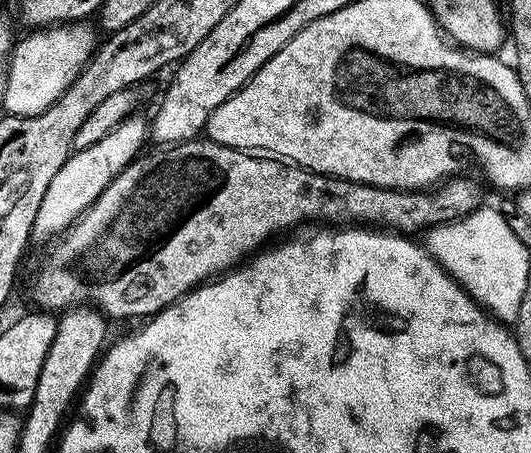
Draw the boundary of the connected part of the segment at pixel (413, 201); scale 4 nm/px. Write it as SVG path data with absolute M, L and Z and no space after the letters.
M198 138L195 140L189 140L186 144L175 144L172 145L168 149L169 152L166 154L165 157L162 158L161 164L153 165L149 164L146 166L145 169L140 172L137 169L138 165L136 163L129 164L125 167L120 174L113 179L108 186L105 187L103 190L103 194L99 194L99 198L97 201L88 208L87 211L82 214L81 219L77 221L76 224L73 225L72 228L69 229L68 232L64 233L56 241L57 244L54 246L53 249L49 252L49 261L46 262L45 265L42 266L41 269L37 272L37 281L33 284L33 300L38 309L44 310L46 313L49 314L61 314L64 313L66 310L73 310L76 309L78 306L89 306L92 305L94 309L98 313L104 314L106 317L112 318L114 316L117 320L129 320L132 316L145 316L141 318L152 318L157 315L157 313L162 312L164 308L168 308L169 305L174 304L175 301L180 300L182 296L186 296L188 292L193 291L195 288L200 288L202 284L212 281L214 278L246 263L256 253L258 250L264 249L266 245L270 243L269 236L277 236L280 232L285 232L288 228L297 228L300 226L304 220L322 220L322 225L325 226L345 226L345 225L353 225L353 226L372 226L374 229L377 230L392 230L394 233L397 234L417 234L413 232L417 232L422 228L422 230L428 229L430 226L436 226L438 224L447 224L455 220L461 220L465 216L470 216L477 208L482 207L483 200L481 200L481 188L482 185L478 183L476 184L473 180L465 180L469 178L450 178L438 185L436 185L435 190L418 190L415 192L398 192L396 188L376 188L375 186L371 186L370 184L356 184L355 182L351 182L350 180L340 180L339 178L335 178L334 176L324 176L323 174L319 174L318 172L311 172L307 168L299 168L296 167L288 162L282 162L280 159L277 158L270 158L268 155L265 154L254 154L252 151L249 150L242 150L240 148L228 148L227 146L223 146L222 144L217 144L215 141L210 140L208 138Z

